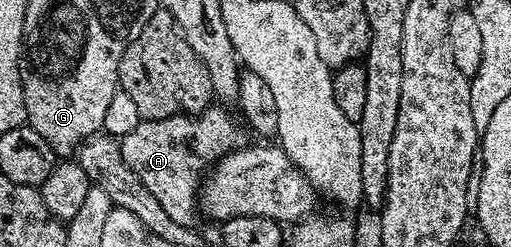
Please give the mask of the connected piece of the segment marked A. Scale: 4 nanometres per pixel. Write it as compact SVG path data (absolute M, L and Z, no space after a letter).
M208 106L201 112L166 116L160 120L140 119L137 130L129 130L129 134L119 140L125 166L145 182L149 194L161 202L169 218L181 222L181 226L186 228L195 228L201 220L197 201L201 181L209 166L248 143L248 129L240 123L236 113L223 106L215 107Z

